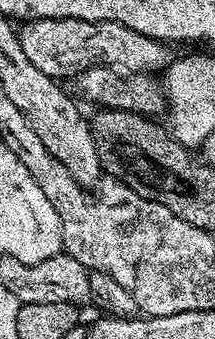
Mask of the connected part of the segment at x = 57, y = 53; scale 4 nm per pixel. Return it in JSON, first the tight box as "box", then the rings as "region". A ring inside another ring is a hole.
{"box":[18,18,154,80],"region":[[[34,18],[25,21],[19,27],[18,33],[22,52],[26,52],[30,64],[34,64],[34,68],[38,68],[38,72],[46,72],[46,76],[57,80],[75,79],[76,75],[95,66],[108,66],[117,72],[129,74],[142,74],[153,69],[151,67],[152,49],[154,49],[152,39],[142,36],[142,32],[134,32],[117,22],[91,22],[73,18]]]}

